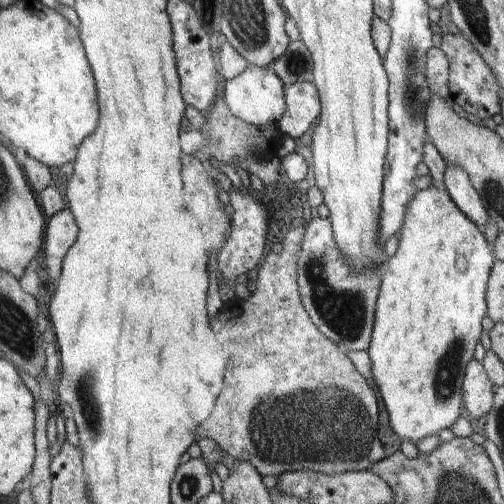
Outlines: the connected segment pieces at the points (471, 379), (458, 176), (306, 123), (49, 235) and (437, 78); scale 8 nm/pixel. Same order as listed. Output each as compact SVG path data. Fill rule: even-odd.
M475 358L470 359L463 378L463 406L468 419L475 421L492 410L492 386L483 364Z
M446 166L443 180L445 191L455 207L459 208L460 212L463 212L464 216L467 216L468 220L472 221L480 230L484 230L490 218L468 175L460 167Z
M301 82L285 87L286 108L276 124L280 134L300 138L321 115L319 92L313 82Z
M65 208L46 219L45 237L41 256L58 256L64 258L68 249L74 244L78 236L78 226L72 211Z
M432 47L427 52L427 85L432 94L449 101L449 60L440 47Z

